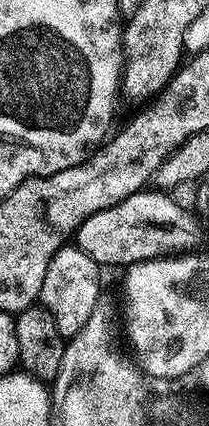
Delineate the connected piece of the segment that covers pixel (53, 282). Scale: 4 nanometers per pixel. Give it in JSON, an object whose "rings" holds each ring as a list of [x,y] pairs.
{"rings":[[[67,243],[56,251],[56,255],[52,255],[48,271],[44,271],[40,304],[50,312],[52,319],[56,319],[56,327],[64,339],[77,335],[84,323],[88,323],[88,315],[92,315],[94,308],[99,305],[102,281],[98,278],[98,271],[100,265],[77,244]]]}

